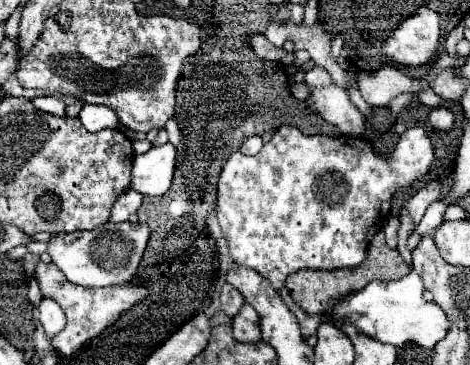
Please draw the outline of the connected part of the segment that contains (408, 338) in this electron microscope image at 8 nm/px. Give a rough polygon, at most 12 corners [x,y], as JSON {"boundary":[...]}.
{"boundary":[[400,209],[398,251],[410,272],[372,281],[334,305],[332,315],[364,335],[434,349],[448,333],[440,305],[422,297]]}

